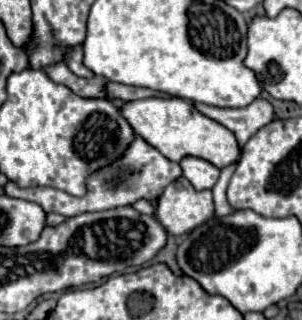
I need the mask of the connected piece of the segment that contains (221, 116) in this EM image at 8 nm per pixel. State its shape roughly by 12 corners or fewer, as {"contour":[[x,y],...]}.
{"contour":[[264,98],[244,108],[194,104],[204,116],[234,132],[242,148],[274,120]]}

